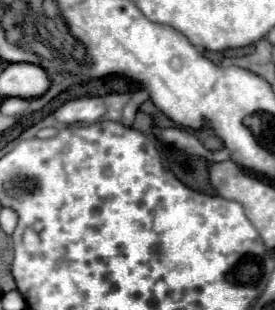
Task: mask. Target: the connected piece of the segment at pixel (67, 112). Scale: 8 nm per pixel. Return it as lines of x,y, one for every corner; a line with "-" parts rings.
76,98
66,104
62,104
56,112
54,118
60,124
98,124
102,114
106,112
104,100
102,98

